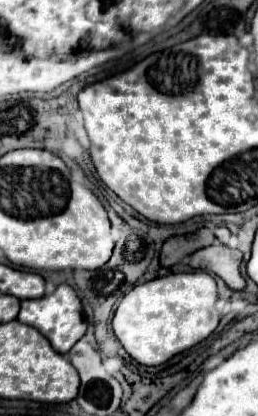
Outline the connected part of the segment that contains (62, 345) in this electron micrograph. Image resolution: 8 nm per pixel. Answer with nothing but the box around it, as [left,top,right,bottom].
[18,284,88,354]

